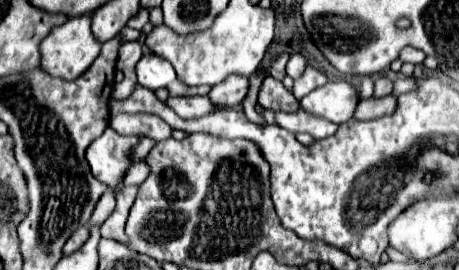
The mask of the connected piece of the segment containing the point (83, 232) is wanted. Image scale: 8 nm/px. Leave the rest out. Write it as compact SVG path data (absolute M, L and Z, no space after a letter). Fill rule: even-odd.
M80 226L80 228L68 238L68 242L64 244L64 254L72 254L72 252L76 252L76 250L88 240L88 236L90 236L88 226Z

